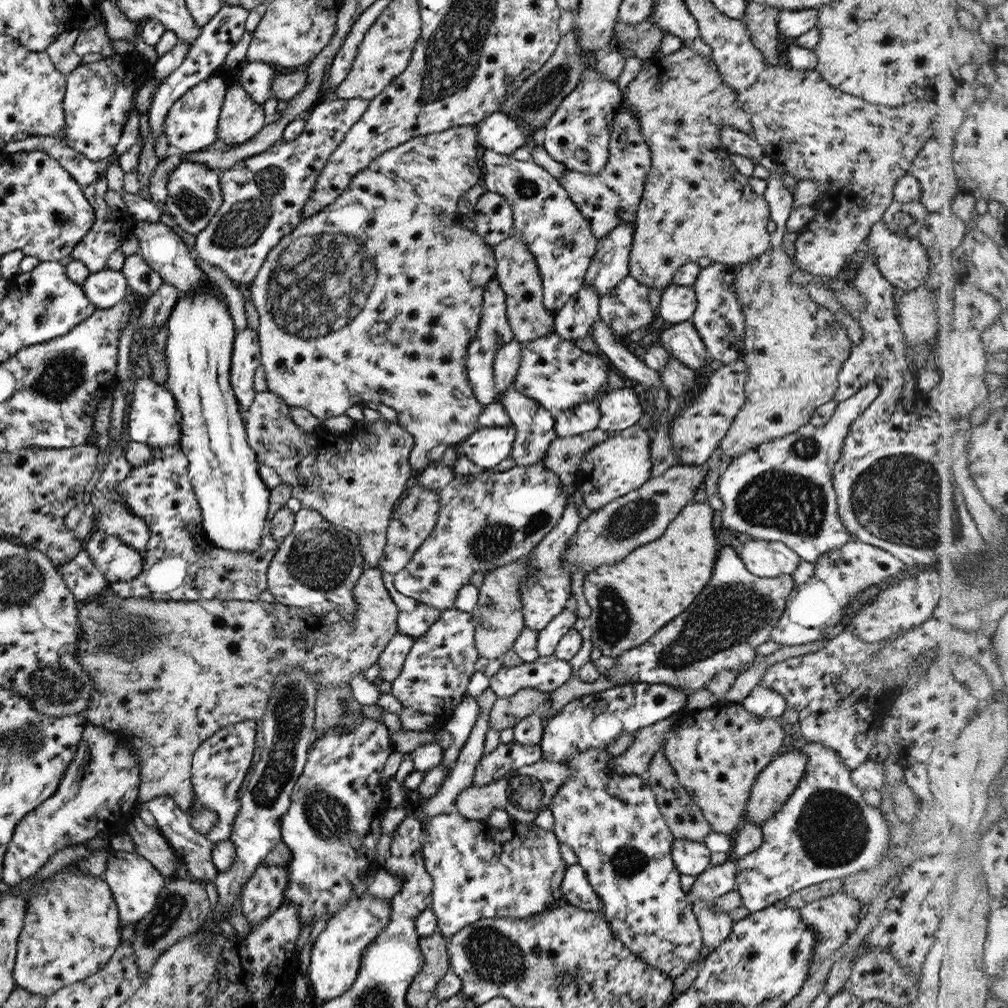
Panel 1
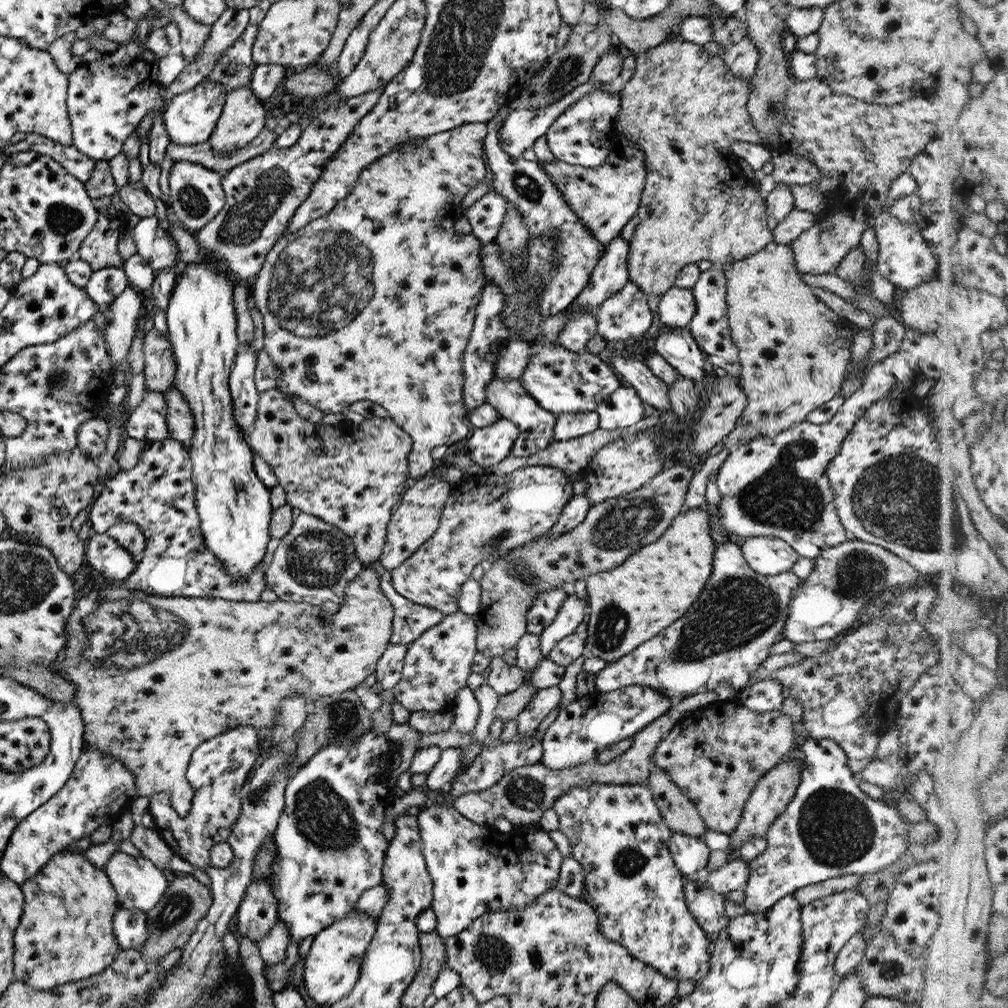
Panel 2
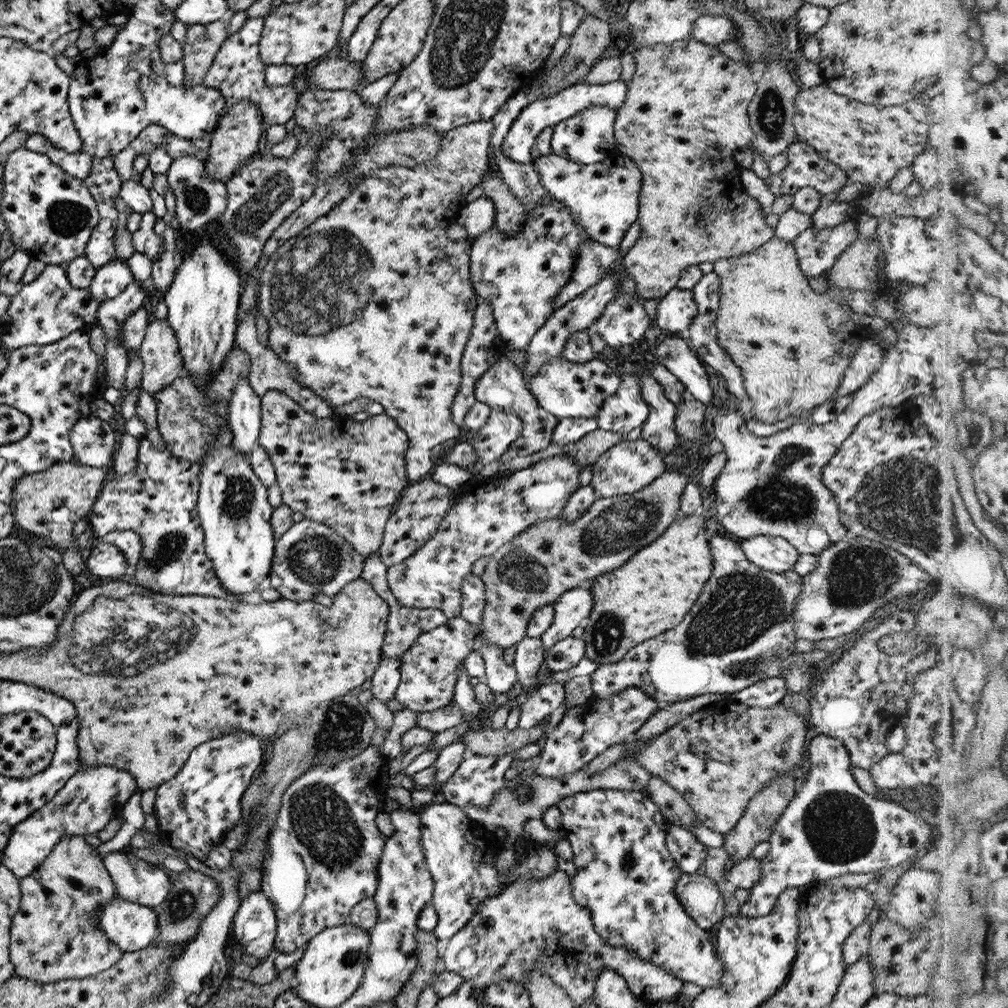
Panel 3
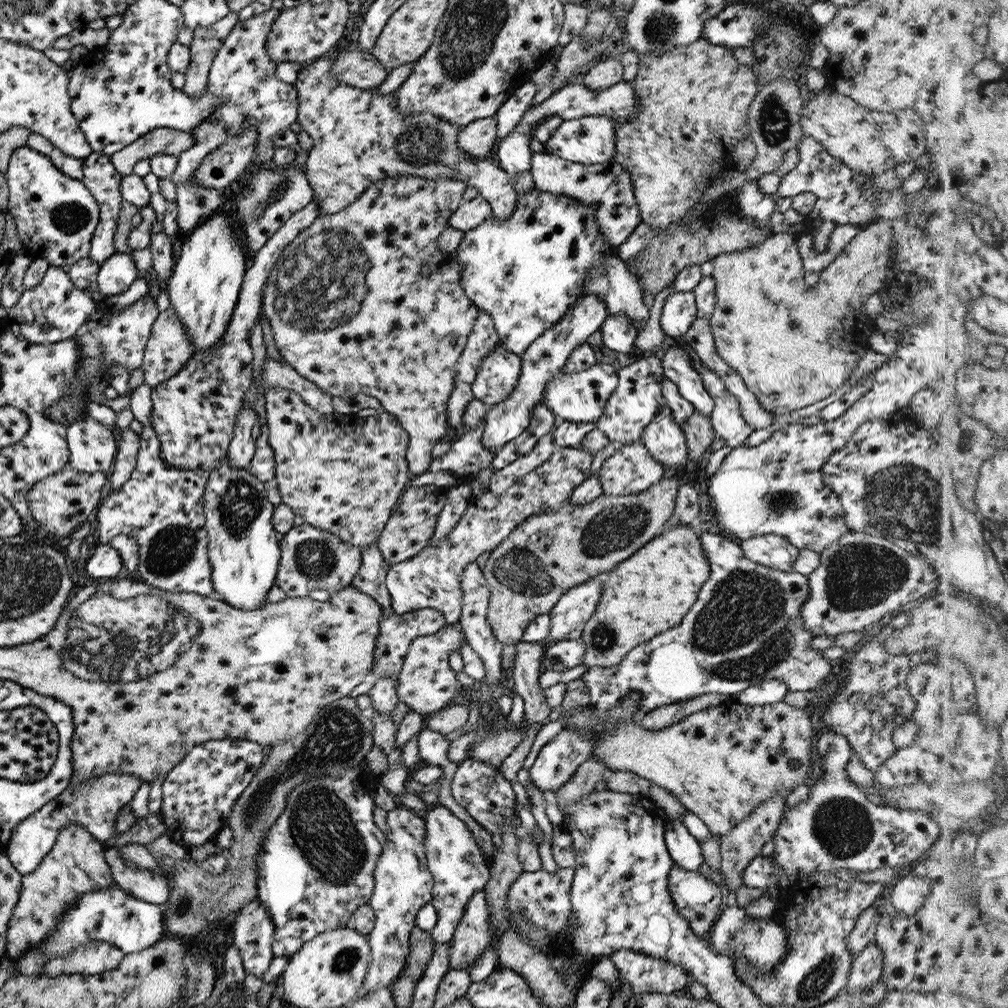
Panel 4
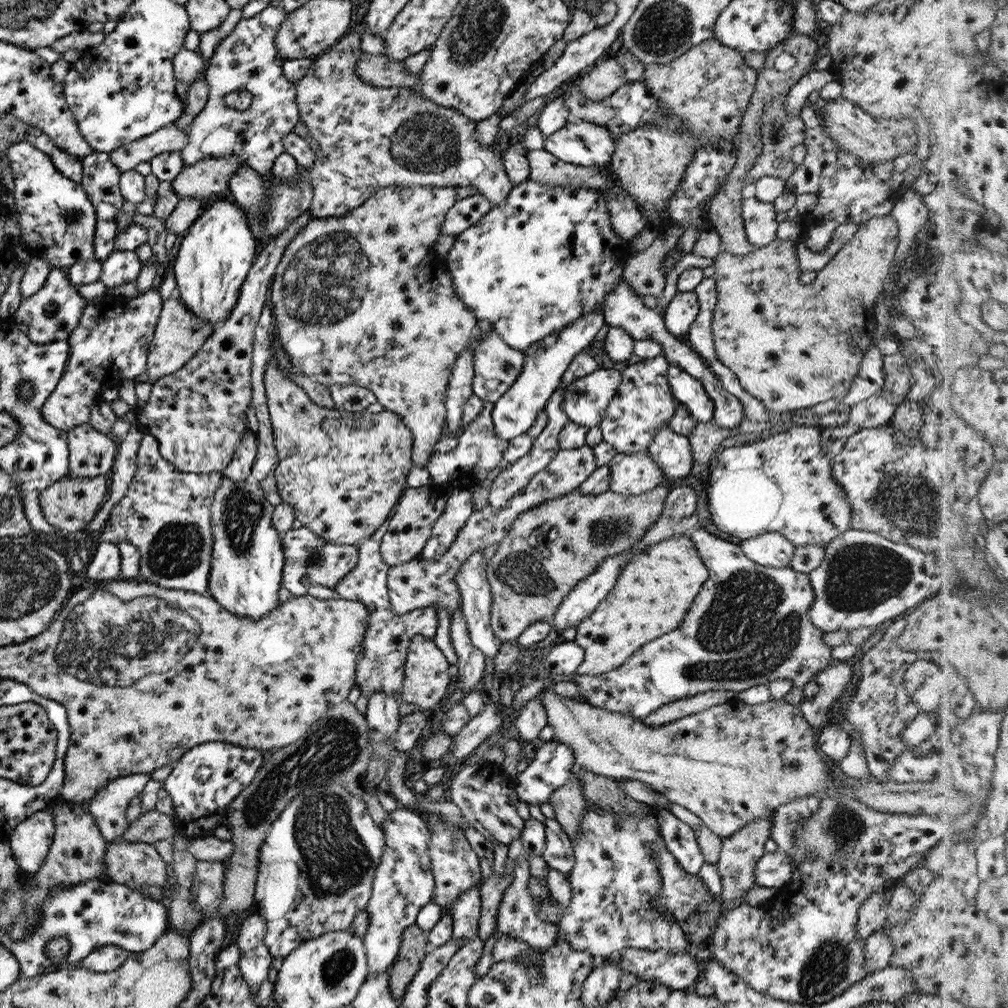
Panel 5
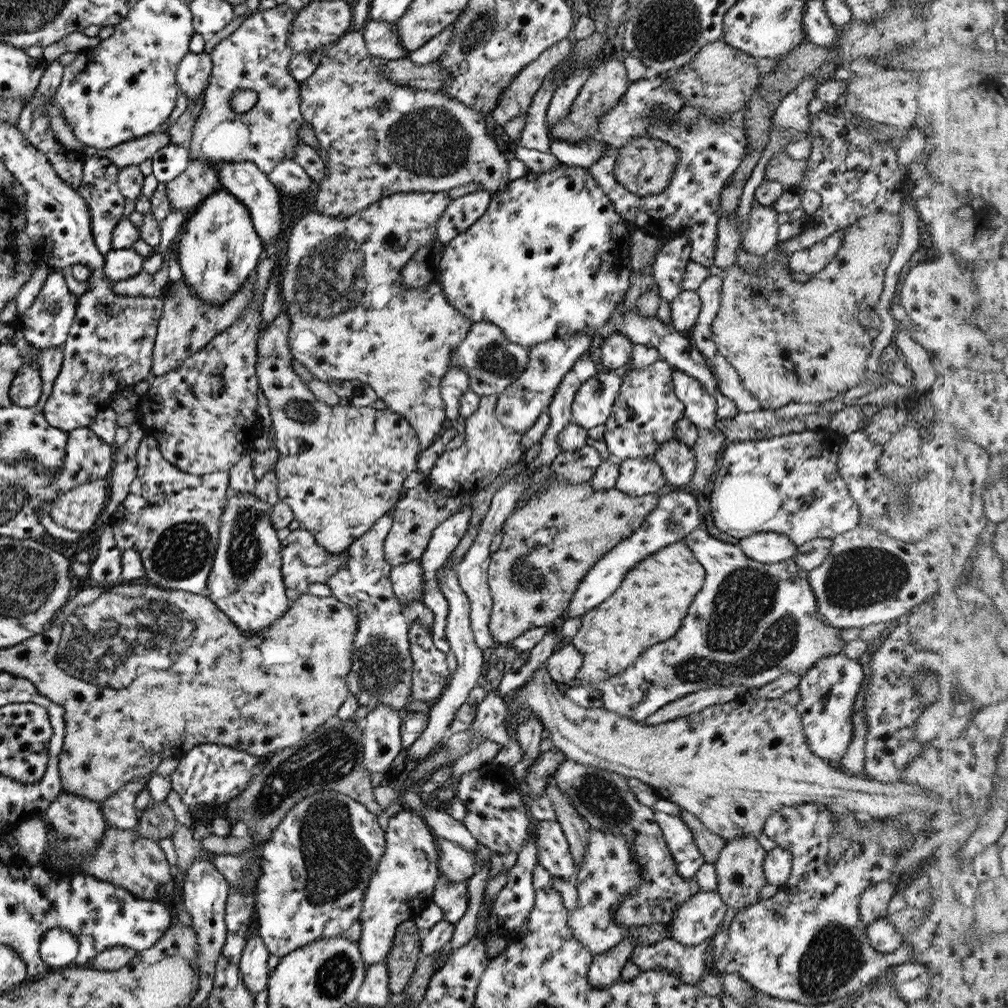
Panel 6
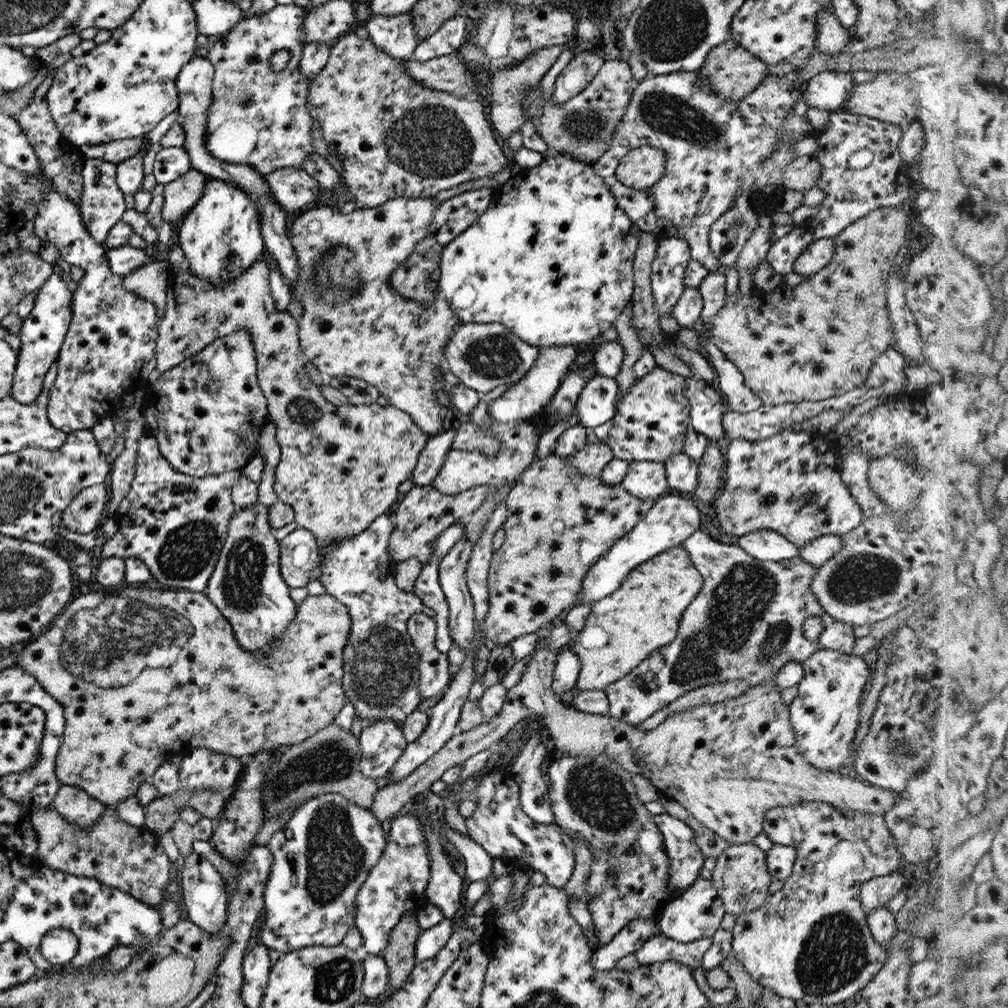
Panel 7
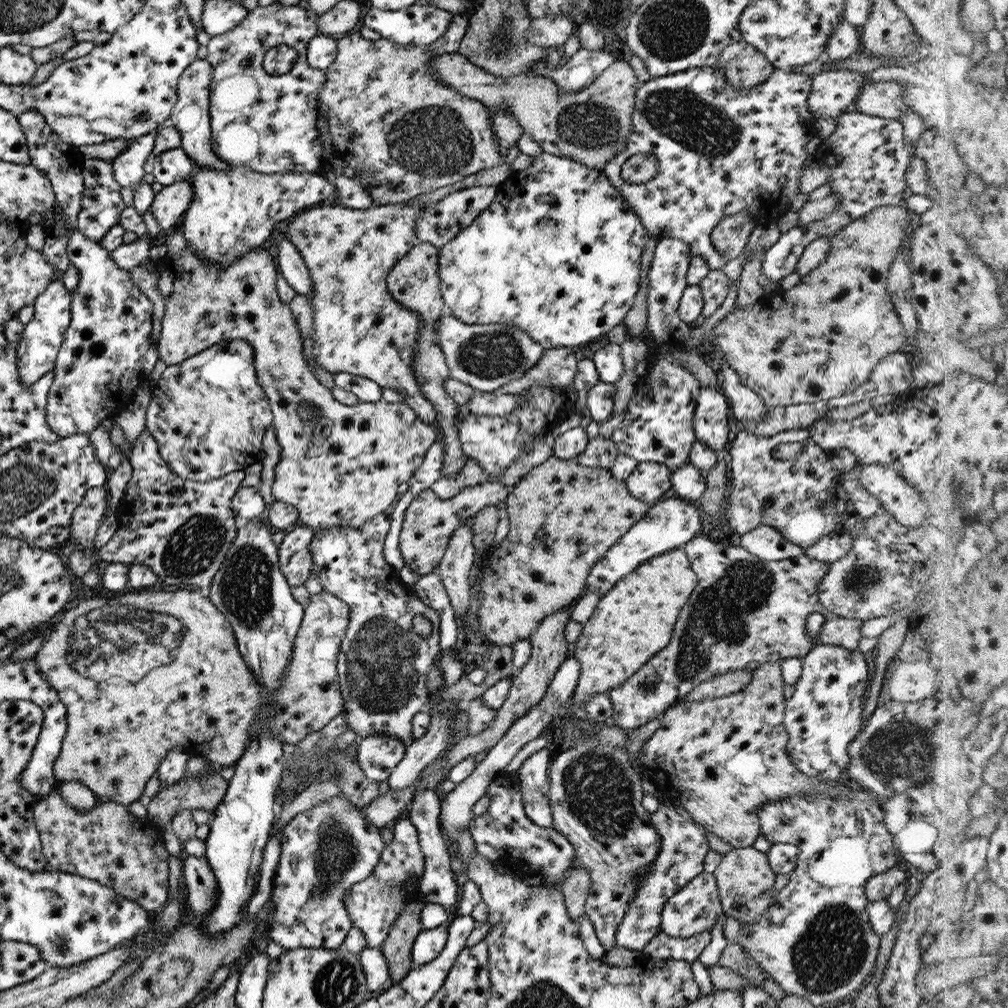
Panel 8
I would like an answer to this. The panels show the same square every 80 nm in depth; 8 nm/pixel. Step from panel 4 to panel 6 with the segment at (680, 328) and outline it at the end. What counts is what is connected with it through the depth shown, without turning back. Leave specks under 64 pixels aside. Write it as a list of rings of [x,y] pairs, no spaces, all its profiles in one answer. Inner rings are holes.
[[[680,291],[669,304],[669,308],[671,318],[669,326],[686,334],[694,325],[700,311],[697,291]]]

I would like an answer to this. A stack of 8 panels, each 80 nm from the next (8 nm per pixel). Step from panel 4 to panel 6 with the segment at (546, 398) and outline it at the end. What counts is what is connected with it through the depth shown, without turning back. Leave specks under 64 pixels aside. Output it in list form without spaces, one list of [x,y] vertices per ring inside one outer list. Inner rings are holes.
[[[597,371],[581,383],[571,403],[572,422],[590,429],[604,424],[622,381],[618,371]]]

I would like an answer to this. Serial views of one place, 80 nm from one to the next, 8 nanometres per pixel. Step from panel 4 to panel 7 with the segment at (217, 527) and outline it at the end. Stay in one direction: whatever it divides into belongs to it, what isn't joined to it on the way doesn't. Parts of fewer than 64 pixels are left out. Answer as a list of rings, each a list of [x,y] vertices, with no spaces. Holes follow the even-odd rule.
[[[259,503],[251,507],[243,507],[243,509],[234,508],[233,515],[227,523],[225,541],[218,552],[217,563],[203,590],[221,616],[228,620],[237,644],[240,644],[246,652],[262,654],[262,656],[266,656],[273,641],[281,635],[283,629],[287,628],[296,613],[295,603],[291,601],[287,593],[288,586],[280,575],[278,541],[273,537],[274,531],[267,521],[267,512],[268,508]]]

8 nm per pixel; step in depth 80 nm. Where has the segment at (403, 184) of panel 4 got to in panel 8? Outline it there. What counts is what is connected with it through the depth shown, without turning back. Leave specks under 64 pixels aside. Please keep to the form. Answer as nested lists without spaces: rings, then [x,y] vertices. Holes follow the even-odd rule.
[[[399,202],[395,204],[385,204],[385,205],[374,205],[373,207],[366,208],[365,210],[361,209],[352,209],[352,208],[347,208],[347,207],[342,207],[341,205],[338,204],[320,204],[315,207],[311,207],[310,209],[307,209],[306,212],[301,213],[300,215],[295,216],[294,220],[288,224],[287,230],[283,233],[283,235],[286,237],[286,239],[293,244],[293,246],[297,249],[297,252],[301,255],[302,261],[304,262],[304,265],[307,267],[309,276],[311,277],[311,280],[314,282],[314,287],[313,287],[313,295],[311,297],[307,297],[307,299],[310,300],[311,306],[314,308],[313,309],[313,328],[312,328],[312,334],[310,334],[310,337],[314,340],[314,346],[312,346],[312,353],[315,358],[316,364],[321,366],[323,370],[327,370],[327,372],[332,373],[333,375],[338,372],[348,372],[357,376],[362,376],[363,378],[367,378],[367,380],[372,380],[375,382],[375,384],[378,384],[382,389],[385,388],[393,388],[395,390],[398,390],[401,392],[401,394],[405,395],[405,400],[403,402],[404,405],[407,405],[409,408],[412,408],[416,412],[416,417],[419,417],[422,421],[425,421],[426,423],[429,423],[430,425],[435,426],[435,411],[434,408],[432,407],[432,404],[430,402],[427,402],[425,400],[425,397],[422,395],[422,392],[420,391],[420,388],[418,387],[416,378],[414,377],[414,372],[412,371],[412,368],[410,367],[410,364],[412,363],[412,346],[414,345],[414,342],[416,341],[416,338],[418,337],[418,330],[420,329],[420,326],[422,325],[422,320],[418,318],[418,314],[415,314],[414,312],[411,312],[408,308],[405,308],[398,302],[395,302],[395,299],[389,295],[389,292],[386,288],[386,276],[389,274],[389,271],[391,270],[391,267],[399,260],[416,242],[416,236],[414,233],[414,220],[418,217],[418,214],[423,210],[423,207],[418,207],[417,205],[414,205],[414,207],[408,206],[404,202]]]

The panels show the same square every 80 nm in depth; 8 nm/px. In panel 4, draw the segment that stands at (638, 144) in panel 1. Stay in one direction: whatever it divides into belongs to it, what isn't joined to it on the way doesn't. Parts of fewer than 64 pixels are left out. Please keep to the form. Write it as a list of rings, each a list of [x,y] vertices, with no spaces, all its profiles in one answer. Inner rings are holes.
[[[546,152],[532,153],[530,175],[537,188],[550,193],[561,193],[573,197],[580,203],[591,207],[599,232],[607,243],[617,247],[635,230],[641,222],[637,201],[635,200],[628,170],[621,169],[613,158],[595,165],[571,163]]]

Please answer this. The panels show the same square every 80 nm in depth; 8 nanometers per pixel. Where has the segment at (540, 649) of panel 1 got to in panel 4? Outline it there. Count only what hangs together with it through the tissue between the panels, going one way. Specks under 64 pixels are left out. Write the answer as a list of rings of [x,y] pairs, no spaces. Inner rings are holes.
[[[604,574],[593,576],[584,583],[578,584],[565,591],[553,605],[548,615],[550,628],[548,642],[565,639],[567,634],[580,626],[590,617],[598,603]]]

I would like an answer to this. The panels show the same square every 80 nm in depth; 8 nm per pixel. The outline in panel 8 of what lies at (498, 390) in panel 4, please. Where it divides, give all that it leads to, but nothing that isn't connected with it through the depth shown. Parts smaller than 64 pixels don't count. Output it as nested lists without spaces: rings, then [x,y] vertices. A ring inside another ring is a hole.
[[[443,311],[436,332],[436,343],[443,353],[449,377],[479,393],[491,393],[510,380],[523,376],[542,356],[541,345],[513,325],[465,324]]]

